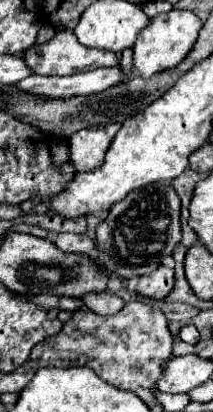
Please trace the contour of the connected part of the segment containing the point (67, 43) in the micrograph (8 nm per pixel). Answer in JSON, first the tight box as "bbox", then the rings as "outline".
{"bbox":[25,30,119,76],"outline":[[[59,30],[45,44],[35,44],[25,52],[25,62],[33,74],[69,76],[101,66],[117,66],[119,60],[111,50],[85,48],[71,30]]]}

